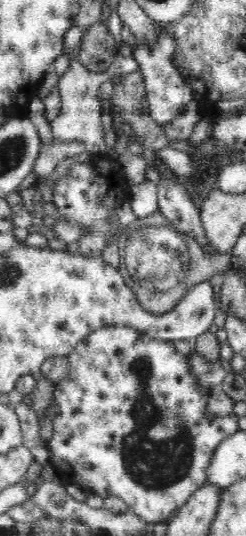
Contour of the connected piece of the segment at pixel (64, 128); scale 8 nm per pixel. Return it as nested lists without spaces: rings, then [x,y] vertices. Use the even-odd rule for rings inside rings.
[[[73,24],[67,32],[65,32],[65,38],[63,38],[63,50],[67,48],[63,55],[67,55],[69,58],[69,67],[61,75],[58,81],[58,91],[60,92],[61,108],[60,118],[57,118],[54,122],[50,122],[51,131],[54,138],[61,143],[81,141],[85,143],[88,148],[91,148],[95,152],[95,156],[101,157],[107,156],[106,144],[103,134],[103,126],[101,122],[102,108],[99,100],[98,92],[99,86],[107,80],[111,80],[113,76],[124,77],[131,72],[139,71],[137,61],[133,59],[132,55],[123,56],[118,54],[113,61],[113,64],[103,72],[93,72],[87,70],[77,58],[72,55],[72,50],[80,44],[81,38],[83,38],[83,30],[76,24]]]

